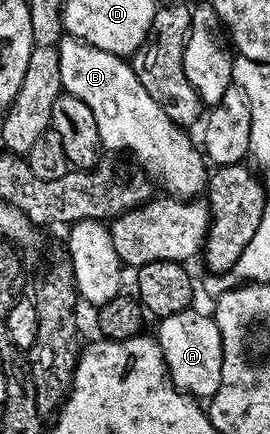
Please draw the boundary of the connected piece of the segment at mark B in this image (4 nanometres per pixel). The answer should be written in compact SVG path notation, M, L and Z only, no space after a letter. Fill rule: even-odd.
M70 37L60 39L58 49L63 90L66 94L81 97L81 101L85 101L85 105L89 105L89 109L93 109L93 117L97 120L99 142L106 150L108 147L111 151L131 151L132 157L144 167L140 168L158 186L160 183L167 190L164 192L168 196L195 197L206 188L209 171L208 168L203 168L204 152L197 146L196 140L194 143L187 136L190 134L179 124L174 123L165 113L165 109L161 109L161 105L157 105L157 101L153 101L153 97L149 97L145 85L141 85L141 81L137 81L137 73L124 56L105 53L105 49L97 49L93 45Z

